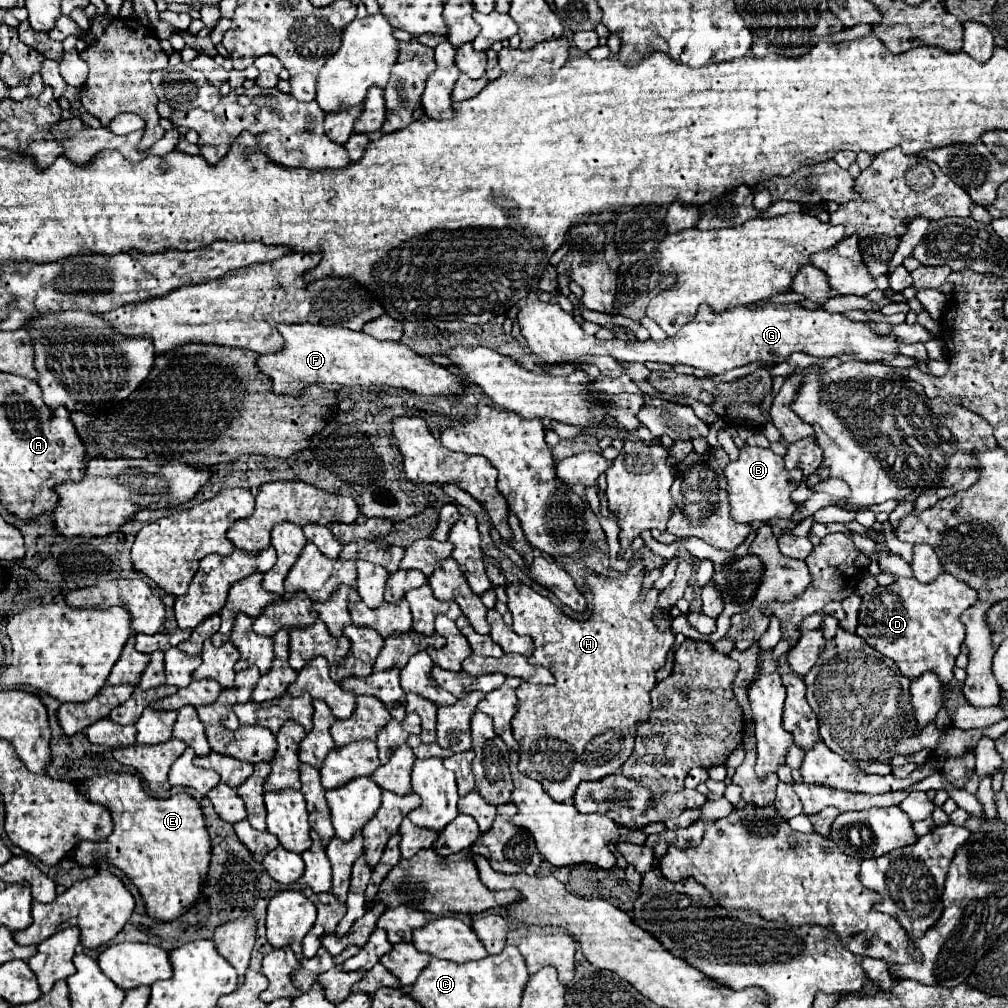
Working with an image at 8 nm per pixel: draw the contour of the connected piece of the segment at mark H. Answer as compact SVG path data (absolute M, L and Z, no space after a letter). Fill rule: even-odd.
M637 561L625 575L611 581L601 575L587 577L587 585L593 591L593 613L587 621L569 619L547 597L539 595L529 585L507 587L507 607L513 615L513 631L517 635L529 635L535 643L529 663L549 667L557 679L555 685L523 683L517 689L519 709L511 723L513 737L521 745L519 771L525 777L541 783L553 801L571 801L581 781L599 781L615 773L633 751L635 727L649 719L649 693L657 685L655 673L665 665L665 657L675 641L675 635L671 633L671 615L661 613L657 607L657 589L651 589L645 601L639 603L643 575L645 567L641 561ZM541 739L559 739L567 745L553 745L553 741Z

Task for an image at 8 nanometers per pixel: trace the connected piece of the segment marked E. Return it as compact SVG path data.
M105 773L87 779L81 787L85 795L111 811L115 829L101 843L81 841L75 849L75 859L81 865L91 865L103 857L107 863L121 869L139 889L145 901L147 915L161 923L175 921L199 899L201 885L209 871L211 837L199 803L189 793L179 793L169 799L147 795L141 781L127 773Z

